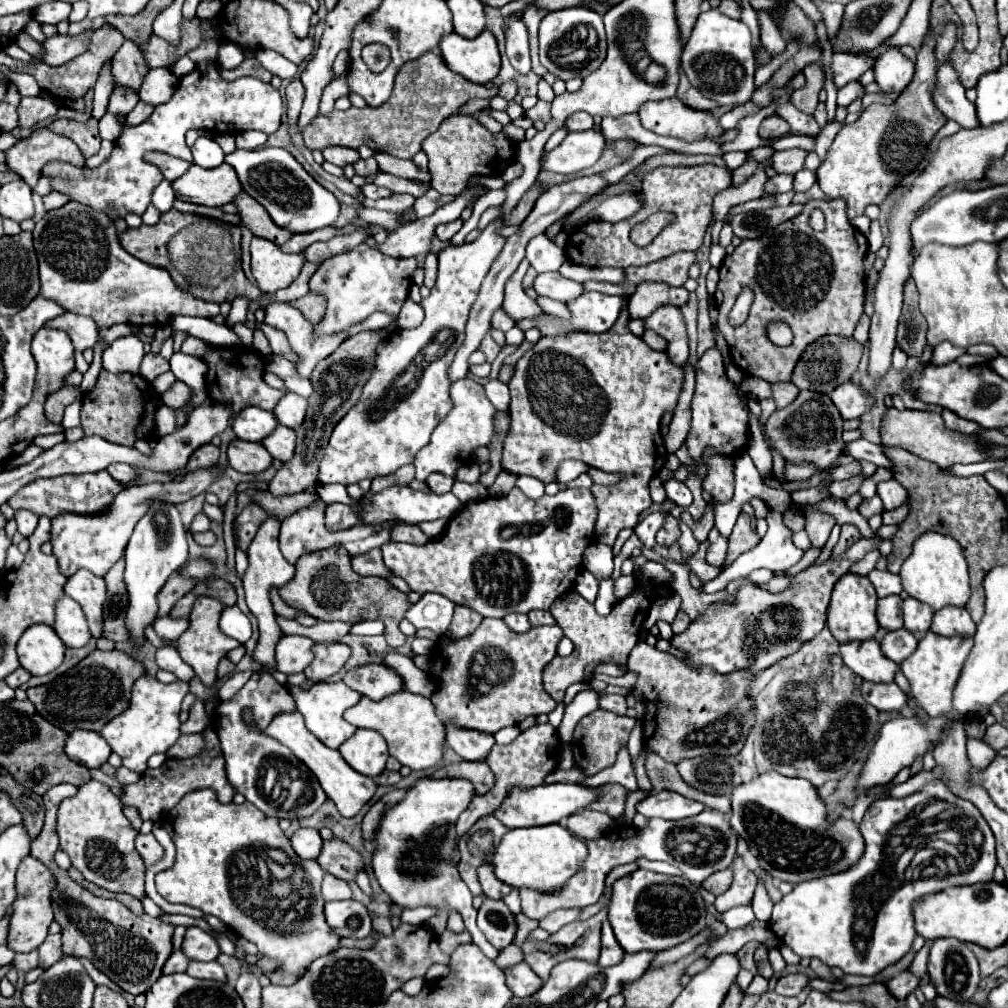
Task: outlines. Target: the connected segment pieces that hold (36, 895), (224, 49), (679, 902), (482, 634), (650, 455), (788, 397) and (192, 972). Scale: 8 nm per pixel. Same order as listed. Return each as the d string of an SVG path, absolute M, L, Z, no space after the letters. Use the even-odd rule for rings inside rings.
M25 856L25 860L21 860L17 868L17 880L15 880L17 898L11 904L13 912L9 918L9 934L7 934L9 948L17 952L31 952L39 948L39 944L45 940L49 924L53 922L51 888L53 888L53 874L33 856Z
M221 44L217 62L219 62L223 68L233 70L233 68L237 68L237 66L243 62L243 58L245 58L245 56L243 56L241 48L237 48L237 44Z
M633 872L613 884L609 922L625 952L659 952L699 934L707 926L707 910L699 892L699 884L693 884L683 876Z
M483 618L481 626L467 638L455 640L451 644L437 646L431 652L431 672L437 684L431 700L437 708L439 718L445 722L449 718L455 720L457 726L465 726L471 730L495 734L505 726L517 726L527 716L549 714L555 708L551 696L543 690L541 672L555 658L555 648L563 638L563 630L555 626L535 626L529 632L517 634L509 630L499 618Z
M623 296L625 306L609 332L583 336L583 332L573 336L559 338L541 338L531 350L527 350L521 360L515 364L515 374L509 380L511 390L511 430L505 440L501 468L513 474L535 476L541 482L557 482L557 466L563 460L581 460L587 466L617 472L623 476L617 486L593 485L590 490L597 500L597 524L594 538L607 546L615 544L617 534L623 528L633 528L637 524L637 516L643 510L649 510L653 504L649 496L649 480L657 476L667 460L667 448L663 436L659 434L661 416L667 412L675 412L677 400L685 380L685 368L677 366L669 360L665 352L651 350L639 336L631 334L627 322L627 296ZM543 454L549 454L547 462L541 462Z
M793 382L773 384L773 400L777 408L787 408L799 396L799 388Z
M191 960L187 966L187 974L193 978L205 978L205 980L221 980L225 982L225 972L223 968L213 960L213 962L197 962Z

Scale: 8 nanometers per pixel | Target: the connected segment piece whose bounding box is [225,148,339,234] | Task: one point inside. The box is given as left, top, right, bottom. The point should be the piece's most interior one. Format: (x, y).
(294, 199)

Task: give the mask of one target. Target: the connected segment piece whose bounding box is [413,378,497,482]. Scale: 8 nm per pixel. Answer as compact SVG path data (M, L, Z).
M461 378L457 382L453 382L451 386L451 400L453 400L453 410L445 416L445 420L441 420L441 424L433 430L431 434L431 442L421 448L421 452L417 452L415 456L415 478L419 482L425 482L425 478L431 472L439 472L445 476L455 476L457 468L469 460L473 460L473 452L481 446L489 446L489 442L495 436L495 414L497 408L489 402L485 388L471 380L471 378Z

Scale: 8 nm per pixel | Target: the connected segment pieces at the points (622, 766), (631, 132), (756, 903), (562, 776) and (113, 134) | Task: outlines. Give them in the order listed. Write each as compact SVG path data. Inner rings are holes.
M621 750L617 754L617 762L611 768L597 772L593 778L587 776L581 782L581 786L585 786L585 788L597 788L597 786L603 786L603 784L609 784L609 782L619 782L627 790L637 790L635 772L633 772L633 766L631 766L629 752L627 750Z
M629 114L629 116L604 117L603 118L603 134L605 138L611 142L611 140L621 140L621 138L635 138L637 142L641 144L651 144L651 146L663 146L663 148L669 148L669 150L677 150L679 152L679 146L681 142L679 140L673 140L673 138L661 138L649 130L645 130L639 122L639 116L637 114Z
M758 879L754 897L751 903L756 919L767 922L771 917L773 906L774 904L767 893L763 880Z
M573 766L569 770L555 770L555 772L551 772L545 778L545 782L547 784L551 784L551 782L581 782L583 778L585 778L585 774L581 772L581 768L579 766Z
M107 112L98 122L98 130L101 139L115 141L120 136L122 126L115 115Z

